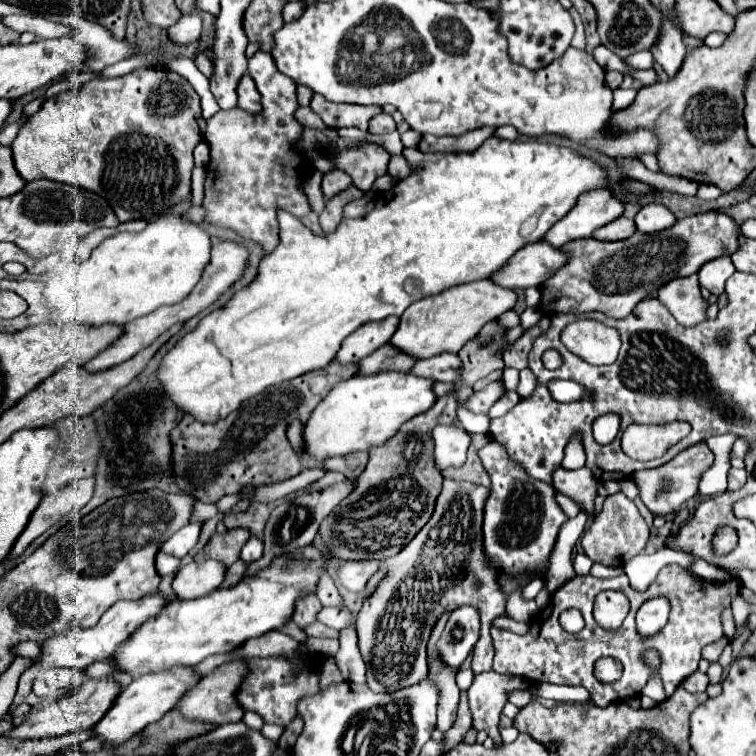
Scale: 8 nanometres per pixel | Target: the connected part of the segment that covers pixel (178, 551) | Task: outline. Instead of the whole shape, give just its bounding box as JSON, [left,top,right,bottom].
[161,524,201,556]

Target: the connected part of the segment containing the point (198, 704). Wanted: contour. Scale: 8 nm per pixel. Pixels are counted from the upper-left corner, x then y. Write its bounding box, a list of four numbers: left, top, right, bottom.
[177,660,249,724]

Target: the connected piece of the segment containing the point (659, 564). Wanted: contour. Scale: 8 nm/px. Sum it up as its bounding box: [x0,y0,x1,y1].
[622,546,692,591]

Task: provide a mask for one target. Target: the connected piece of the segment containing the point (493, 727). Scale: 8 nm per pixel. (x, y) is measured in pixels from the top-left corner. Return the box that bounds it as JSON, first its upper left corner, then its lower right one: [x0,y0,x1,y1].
[467,672,529,746]

